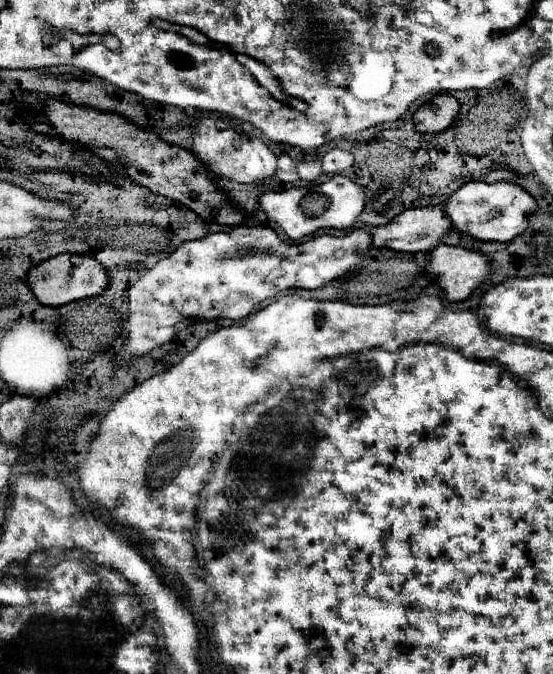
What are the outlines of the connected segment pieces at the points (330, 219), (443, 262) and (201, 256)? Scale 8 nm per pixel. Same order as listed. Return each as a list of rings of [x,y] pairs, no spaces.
[[[334,175],[330,181],[310,187],[292,187],[286,191],[266,191],[258,201],[260,209],[274,219],[280,229],[294,241],[306,237],[318,229],[348,229],[354,225],[364,209],[364,189],[344,175]]]
[[[452,245],[434,247],[426,257],[424,269],[436,277],[436,283],[450,303],[466,299],[490,271],[482,253]]]
[[[236,227],[228,233],[212,233],[196,241],[186,241],[130,287],[128,343],[116,359],[128,363],[144,357],[198,319],[240,321],[256,305],[276,297],[284,289],[324,287],[358,269],[368,249],[370,231],[366,229],[356,229],[344,237],[320,235],[302,245],[284,243],[270,227]]]

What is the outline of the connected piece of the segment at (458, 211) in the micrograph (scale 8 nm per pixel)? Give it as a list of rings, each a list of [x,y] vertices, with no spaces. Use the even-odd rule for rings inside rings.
[[[472,181],[462,185],[444,203],[444,211],[446,211],[446,217],[452,221],[452,227],[460,233],[466,233],[480,241],[510,241],[526,229],[528,217],[536,211],[536,201],[524,187],[518,187],[514,183]]]

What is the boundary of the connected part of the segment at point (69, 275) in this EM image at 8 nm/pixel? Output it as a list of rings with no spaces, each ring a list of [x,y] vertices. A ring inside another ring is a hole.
[[[56,255],[48,261],[42,261],[40,265],[32,267],[28,273],[28,285],[34,293],[34,297],[48,307],[60,307],[76,299],[94,297],[106,289],[108,277],[106,269],[86,255]]]

